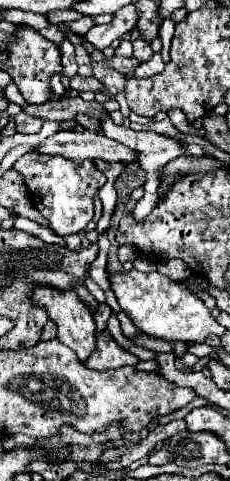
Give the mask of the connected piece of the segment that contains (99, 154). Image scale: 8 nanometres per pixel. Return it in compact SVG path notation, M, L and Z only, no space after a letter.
M62 130L54 136L50 136L46 142L38 144L34 148L36 152L44 154L62 154L70 160L82 162L82 160L106 160L106 162L138 162L138 152L126 148L124 144L98 134L90 130Z

